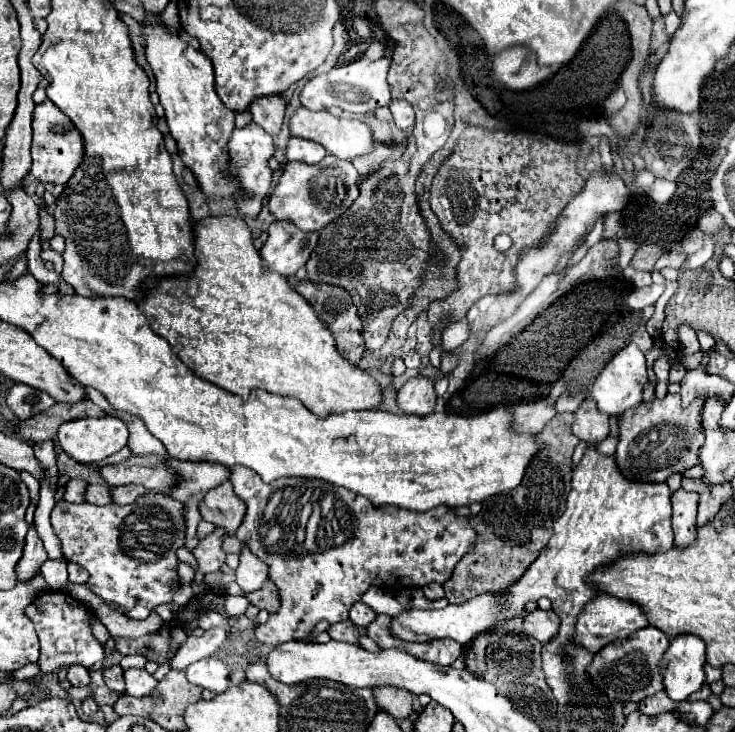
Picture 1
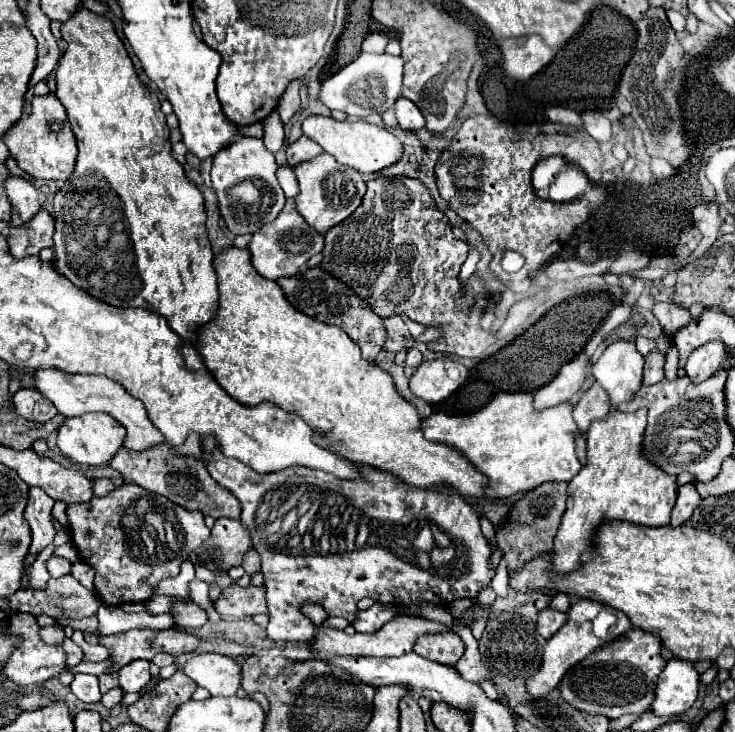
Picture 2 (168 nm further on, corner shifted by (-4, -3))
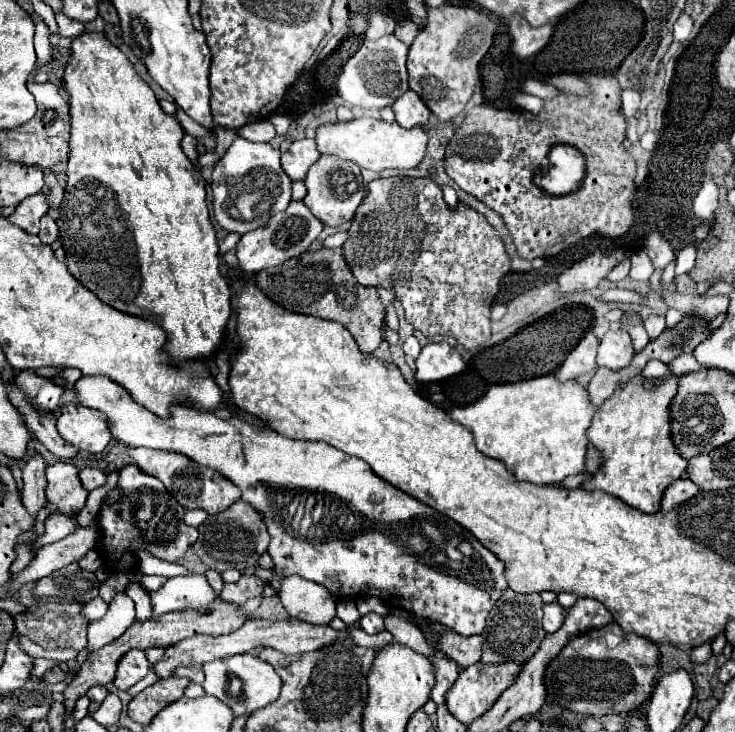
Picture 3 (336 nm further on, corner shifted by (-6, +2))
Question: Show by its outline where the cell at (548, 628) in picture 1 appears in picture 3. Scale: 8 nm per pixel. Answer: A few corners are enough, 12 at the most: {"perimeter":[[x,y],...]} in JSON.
{"perimeter":[[558,602],[544,604],[542,618],[546,632],[562,626],[566,608]]}

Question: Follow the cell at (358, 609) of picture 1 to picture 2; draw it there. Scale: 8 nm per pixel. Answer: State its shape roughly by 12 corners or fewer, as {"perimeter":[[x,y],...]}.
{"perimeter":[[374,603],[358,611],[352,627],[376,633],[394,617],[394,605]]}

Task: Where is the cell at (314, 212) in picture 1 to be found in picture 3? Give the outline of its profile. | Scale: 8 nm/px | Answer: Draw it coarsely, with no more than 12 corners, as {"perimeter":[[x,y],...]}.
{"perimeter":[[320,156],[304,204],[324,226],[354,218],[366,194],[360,166]]}

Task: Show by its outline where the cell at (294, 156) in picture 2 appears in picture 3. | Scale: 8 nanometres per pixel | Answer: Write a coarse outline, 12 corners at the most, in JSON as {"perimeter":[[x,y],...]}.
{"perimeter":[[314,138],[294,140],[282,154],[290,180],[304,180],[320,158]]}

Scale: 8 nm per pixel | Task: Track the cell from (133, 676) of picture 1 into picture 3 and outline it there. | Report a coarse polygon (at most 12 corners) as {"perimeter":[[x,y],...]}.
{"perimeter":[[130,650],[118,662],[114,684],[128,690],[148,674],[146,654]]}

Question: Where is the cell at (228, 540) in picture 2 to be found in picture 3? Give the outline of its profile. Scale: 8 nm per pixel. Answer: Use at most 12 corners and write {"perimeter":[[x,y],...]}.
{"perimeter":[[238,500],[208,516],[194,550],[224,572],[254,566],[270,544],[262,516]]}

